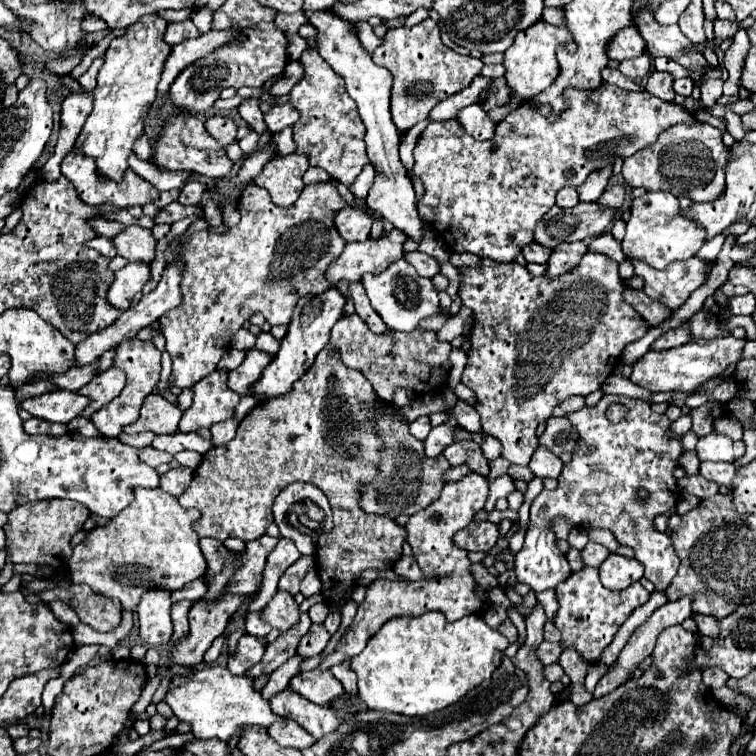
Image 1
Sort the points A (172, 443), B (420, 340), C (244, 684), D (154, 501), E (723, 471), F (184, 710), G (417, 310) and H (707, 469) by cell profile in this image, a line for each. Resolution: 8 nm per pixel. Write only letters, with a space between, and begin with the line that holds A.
A
B
C F
D
E H
G

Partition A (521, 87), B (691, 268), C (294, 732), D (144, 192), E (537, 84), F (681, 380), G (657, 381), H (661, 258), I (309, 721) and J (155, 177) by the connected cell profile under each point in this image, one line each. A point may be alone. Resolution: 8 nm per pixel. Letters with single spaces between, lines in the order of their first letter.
A E
B
C
D
F G
H
I
J

